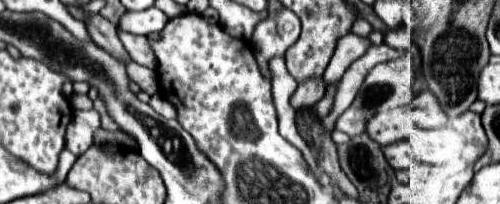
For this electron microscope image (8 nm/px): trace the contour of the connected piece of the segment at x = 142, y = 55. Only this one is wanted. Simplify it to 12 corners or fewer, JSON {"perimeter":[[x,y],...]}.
{"perimeter":[[120,32],[120,40],[132,60],[156,66],[156,56],[146,36]]}

